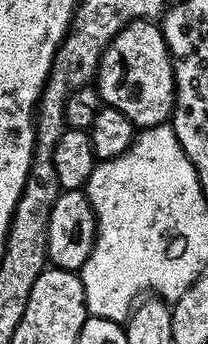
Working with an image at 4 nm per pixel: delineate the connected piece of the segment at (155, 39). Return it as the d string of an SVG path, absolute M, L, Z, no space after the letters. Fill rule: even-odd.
M153 20L130 21L98 57L98 96L106 105L124 111L139 130L164 125L174 112L174 64L161 28Z

